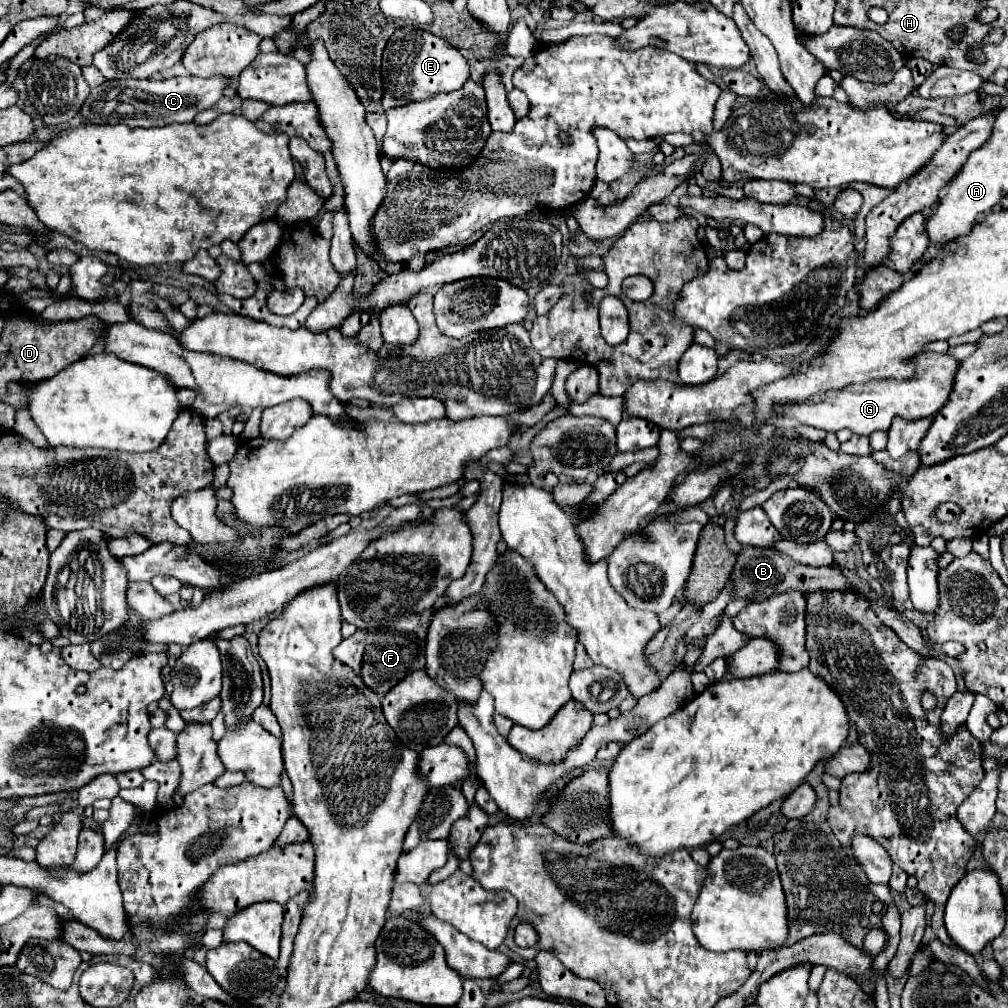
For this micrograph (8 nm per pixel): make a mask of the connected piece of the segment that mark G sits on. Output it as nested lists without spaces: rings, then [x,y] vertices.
[[[925,352],[921,354],[921,358],[917,358],[917,370],[921,370],[921,374],[917,374],[917,378],[911,378],[909,382],[889,380],[847,386],[845,390],[837,390],[833,394],[817,394],[817,398],[811,398],[801,406],[787,406],[787,410],[781,410],[781,416],[797,418],[801,424],[815,426],[825,432],[839,432],[843,428],[849,428],[857,436],[871,436],[875,430],[887,432],[895,416],[905,420],[933,418],[941,410],[941,406],[949,402],[959,364],[961,362],[951,354]]]

